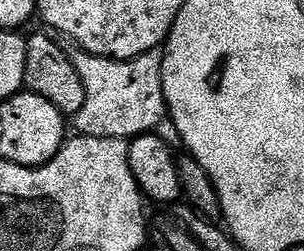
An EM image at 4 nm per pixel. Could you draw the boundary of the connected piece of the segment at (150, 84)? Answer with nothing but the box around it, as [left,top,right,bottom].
[70,51,167,135]

